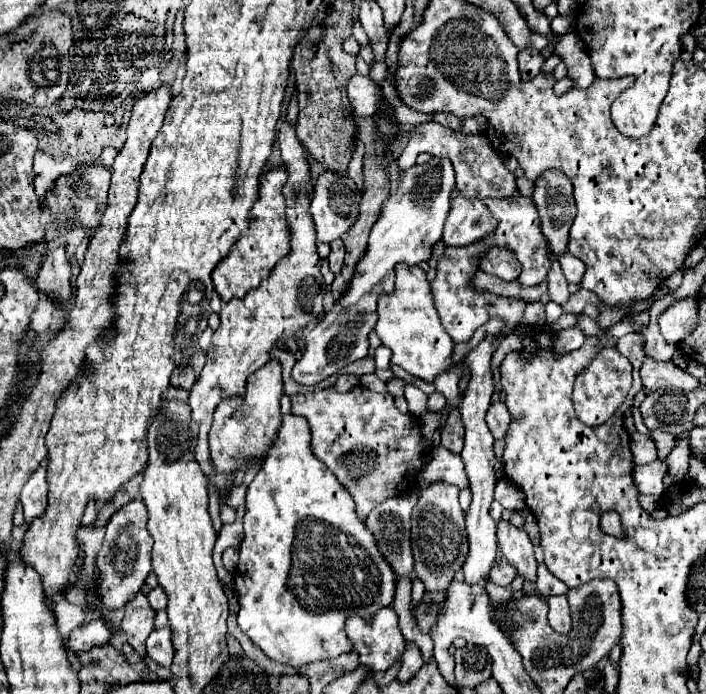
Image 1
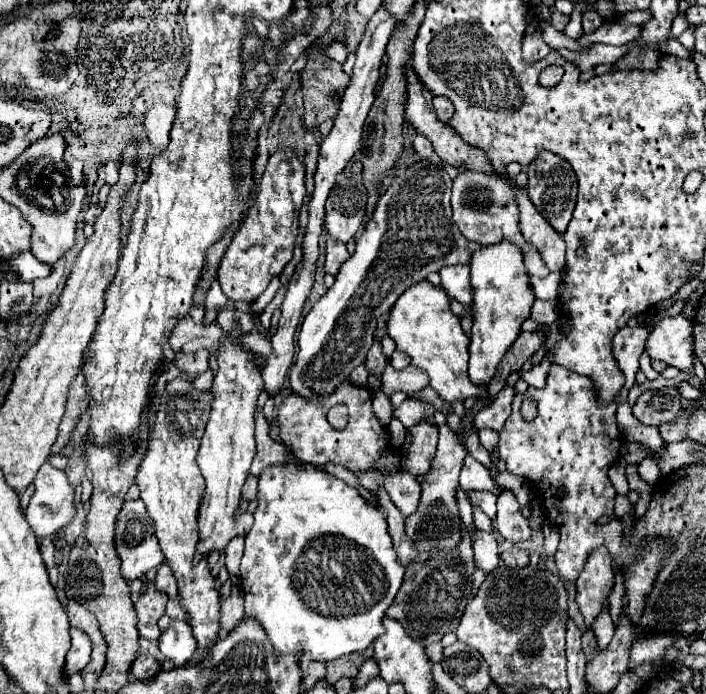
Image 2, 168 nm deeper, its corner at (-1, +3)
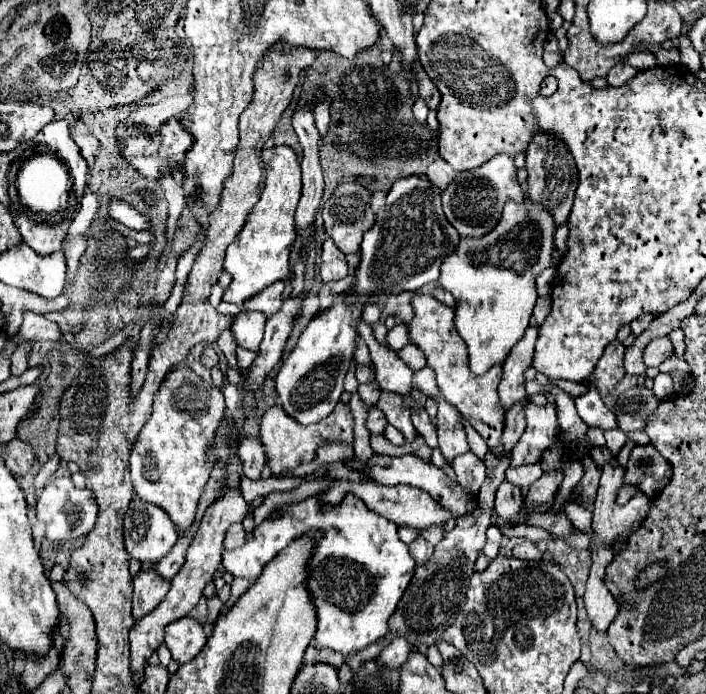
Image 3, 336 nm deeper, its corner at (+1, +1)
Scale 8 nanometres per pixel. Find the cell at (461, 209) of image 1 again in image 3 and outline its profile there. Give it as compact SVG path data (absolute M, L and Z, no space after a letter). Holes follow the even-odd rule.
M498 154L490 162L458 172L450 186L442 192L442 210L448 222L458 230L460 236L482 236L488 234L502 216L502 206L508 198L522 202L522 190L516 180L516 166L514 158L508 154Z

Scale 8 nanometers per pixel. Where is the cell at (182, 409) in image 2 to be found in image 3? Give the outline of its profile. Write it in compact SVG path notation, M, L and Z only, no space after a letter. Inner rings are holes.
M174 368L166 374L154 396L154 408L130 452L132 484L144 502L156 504L176 522L178 534L194 524L198 498L210 478L214 458L208 458L214 436L224 418L224 394L206 384L190 368Z

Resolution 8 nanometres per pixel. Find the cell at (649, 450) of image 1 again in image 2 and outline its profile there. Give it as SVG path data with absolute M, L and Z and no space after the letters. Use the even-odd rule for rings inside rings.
M646 456L646 458L640 462L638 470L640 470L640 476L642 476L642 480L644 480L644 482L648 482L650 486L654 486L654 484L658 482L658 478L660 478L658 462L656 462L652 456Z

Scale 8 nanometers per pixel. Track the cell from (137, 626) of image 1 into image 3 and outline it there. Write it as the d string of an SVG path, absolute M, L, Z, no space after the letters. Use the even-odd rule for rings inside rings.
M154 566L150 570L140 570L138 576L134 578L134 596L132 596L134 618L142 618L150 610L154 610L166 596L168 588L170 582L164 580Z

